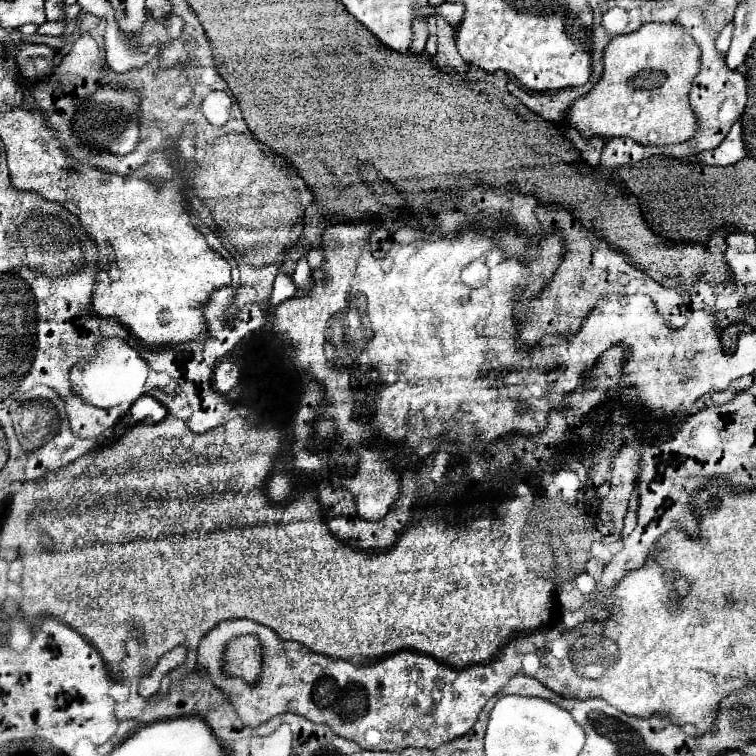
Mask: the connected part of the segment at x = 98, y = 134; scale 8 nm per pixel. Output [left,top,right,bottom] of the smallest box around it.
[75,86,139,154]

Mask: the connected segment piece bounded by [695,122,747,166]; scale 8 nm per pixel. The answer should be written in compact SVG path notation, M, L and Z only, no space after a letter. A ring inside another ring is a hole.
M735 122L733 128L729 130L729 134L725 136L723 144L715 150L707 150L701 154L695 154L699 158L701 164L713 164L713 166L727 166L727 164L735 164L737 160L745 158L745 144L743 144L743 126L741 122Z

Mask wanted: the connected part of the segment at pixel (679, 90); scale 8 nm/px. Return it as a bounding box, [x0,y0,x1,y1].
[567,22,701,144]

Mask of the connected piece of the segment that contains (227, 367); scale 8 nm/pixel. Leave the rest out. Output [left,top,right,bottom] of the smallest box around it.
[213,358,239,392]

